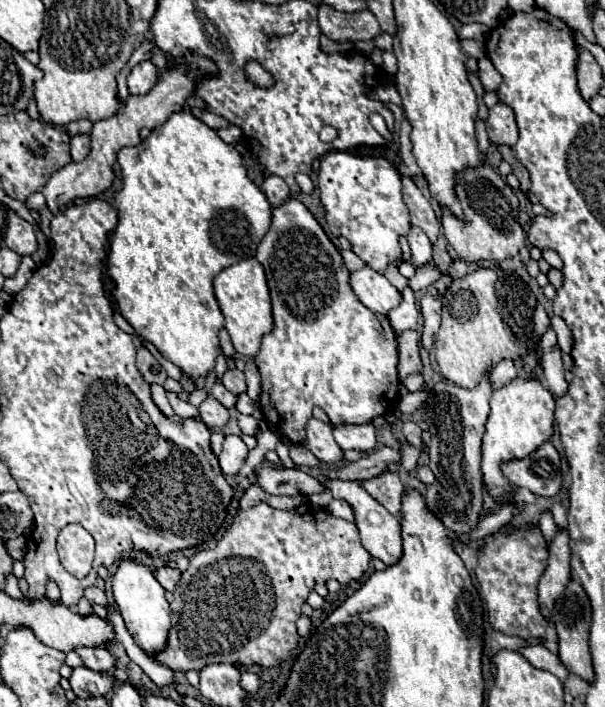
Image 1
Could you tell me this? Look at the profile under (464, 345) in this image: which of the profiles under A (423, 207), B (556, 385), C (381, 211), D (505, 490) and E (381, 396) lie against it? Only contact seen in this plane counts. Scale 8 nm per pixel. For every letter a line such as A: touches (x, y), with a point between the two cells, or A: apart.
A: apart
B: touches (541, 365)
C: apart
D: touches (529, 375)
E: apart

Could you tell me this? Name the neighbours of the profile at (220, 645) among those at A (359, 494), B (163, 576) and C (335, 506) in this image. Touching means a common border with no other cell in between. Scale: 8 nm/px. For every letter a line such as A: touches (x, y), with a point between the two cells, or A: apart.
A: touches (360, 540)
B: touches (177, 582)
C: touches (337, 516)

